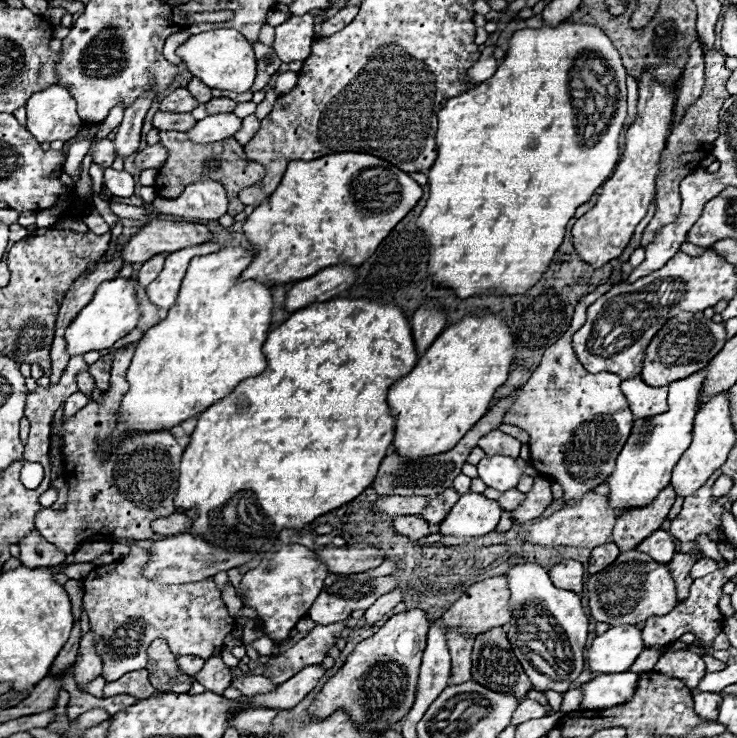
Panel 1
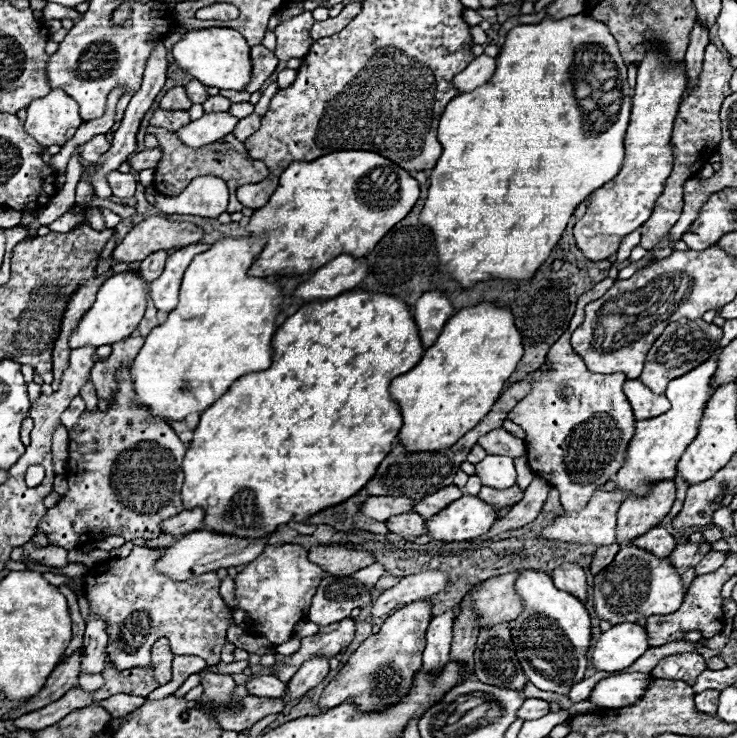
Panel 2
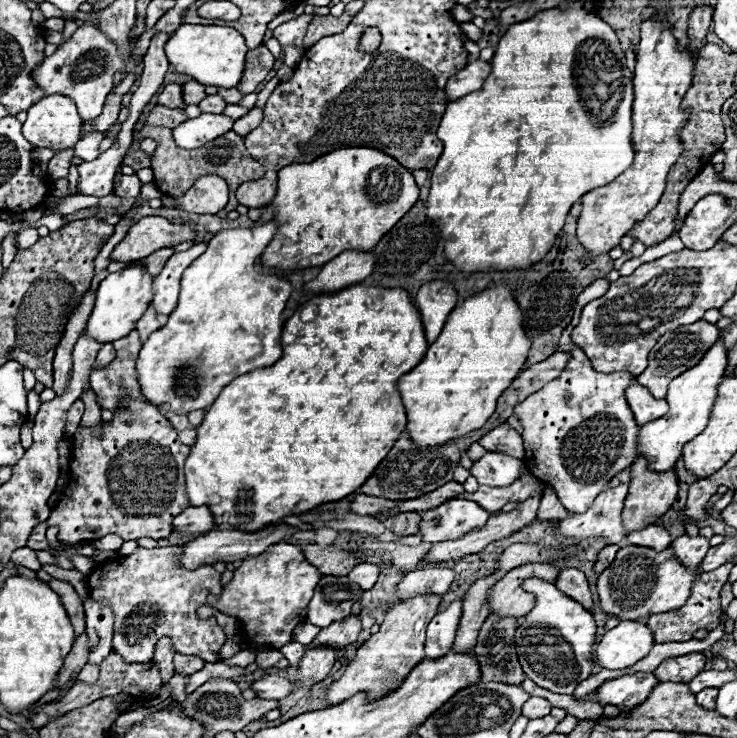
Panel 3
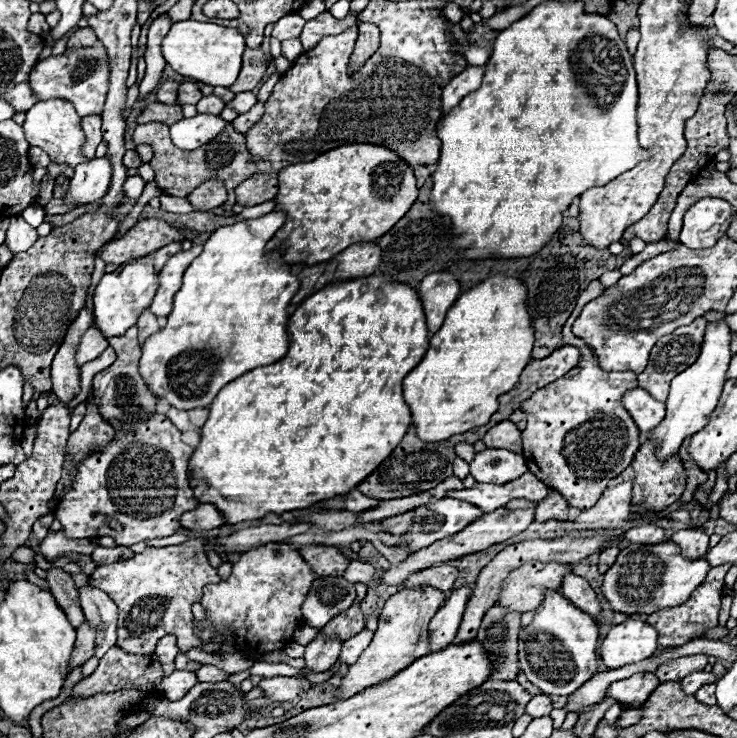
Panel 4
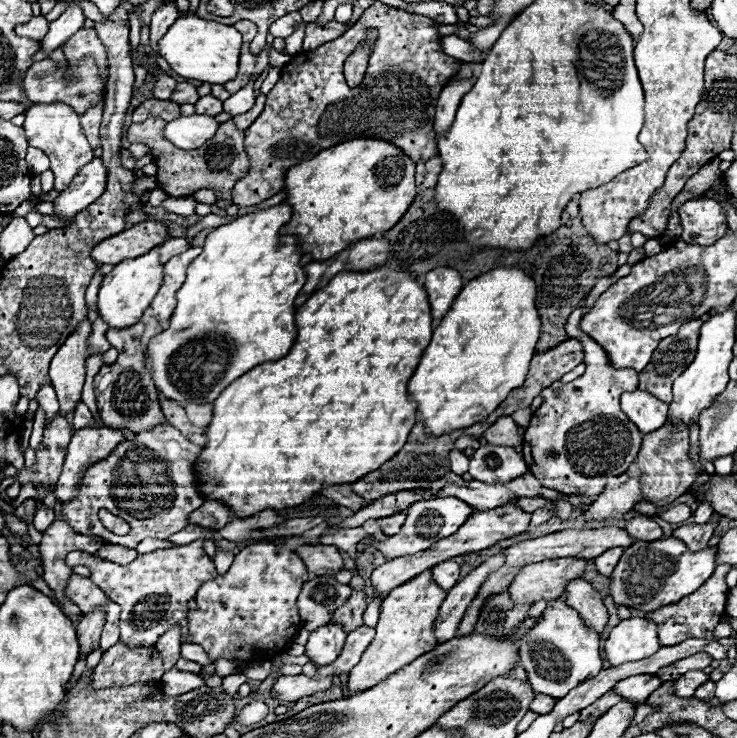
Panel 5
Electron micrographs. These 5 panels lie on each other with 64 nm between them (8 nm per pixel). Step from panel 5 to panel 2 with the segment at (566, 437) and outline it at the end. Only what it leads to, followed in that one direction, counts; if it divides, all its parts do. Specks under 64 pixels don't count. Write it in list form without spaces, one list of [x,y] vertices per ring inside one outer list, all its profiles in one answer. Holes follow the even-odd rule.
[[[606,278],[578,298],[568,330],[550,346],[544,368],[532,378],[532,392],[528,392],[508,414],[508,420],[526,430],[526,450],[532,472],[560,490],[560,502],[566,510],[584,508],[592,492],[618,472],[634,434],[636,418],[622,392],[626,376],[620,372],[588,372],[584,360],[570,346],[570,328],[578,328],[578,324],[584,322],[584,306],[604,296],[612,284],[614,280]],[[586,420],[590,420],[588,428],[576,428]]]

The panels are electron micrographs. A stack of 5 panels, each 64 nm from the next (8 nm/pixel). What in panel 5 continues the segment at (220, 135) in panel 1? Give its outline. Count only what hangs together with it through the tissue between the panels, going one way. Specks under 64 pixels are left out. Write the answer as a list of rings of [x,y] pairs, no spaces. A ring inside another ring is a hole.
[[[206,114],[180,116],[166,124],[164,136],[168,140],[174,140],[174,144],[184,150],[196,150],[216,134],[218,126],[220,122],[216,122],[214,116]]]

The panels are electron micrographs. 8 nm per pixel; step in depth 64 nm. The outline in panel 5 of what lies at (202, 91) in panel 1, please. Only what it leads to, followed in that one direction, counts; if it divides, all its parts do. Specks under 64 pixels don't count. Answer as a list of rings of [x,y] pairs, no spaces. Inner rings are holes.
[[[182,82],[176,86],[174,94],[172,94],[172,102],[178,102],[178,104],[194,104],[198,100],[198,92],[196,92],[196,86],[190,84],[190,82]]]

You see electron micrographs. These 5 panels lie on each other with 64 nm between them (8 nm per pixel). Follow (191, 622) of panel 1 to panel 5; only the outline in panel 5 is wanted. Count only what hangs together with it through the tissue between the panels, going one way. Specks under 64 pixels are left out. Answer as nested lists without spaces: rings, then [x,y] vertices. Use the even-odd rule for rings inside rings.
[[[198,538],[186,546],[174,546],[164,550],[154,550],[148,554],[140,554],[126,566],[114,562],[102,562],[86,552],[70,552],[65,558],[69,567],[82,564],[88,566],[92,576],[90,580],[100,586],[110,600],[122,606],[120,614],[120,640],[128,644],[128,648],[144,646],[150,648],[156,640],[172,626],[182,628],[182,644],[190,644],[188,640],[188,602],[196,596],[200,584],[214,580],[218,576],[214,562],[202,550],[204,538]]]

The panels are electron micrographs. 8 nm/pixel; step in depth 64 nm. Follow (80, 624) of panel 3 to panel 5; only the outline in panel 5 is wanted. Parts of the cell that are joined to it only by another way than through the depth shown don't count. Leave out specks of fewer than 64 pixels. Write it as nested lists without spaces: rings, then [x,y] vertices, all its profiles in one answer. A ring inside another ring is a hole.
[[[62,518],[52,522],[52,526],[42,534],[42,542],[38,546],[44,562],[44,580],[52,588],[58,602],[62,602],[64,612],[70,616],[70,620],[76,624],[84,614],[82,610],[64,594],[64,588],[68,586],[68,576],[72,574],[70,568],[64,564],[66,554],[75,550],[96,553],[104,542],[100,538],[92,536],[80,536],[76,534]]]

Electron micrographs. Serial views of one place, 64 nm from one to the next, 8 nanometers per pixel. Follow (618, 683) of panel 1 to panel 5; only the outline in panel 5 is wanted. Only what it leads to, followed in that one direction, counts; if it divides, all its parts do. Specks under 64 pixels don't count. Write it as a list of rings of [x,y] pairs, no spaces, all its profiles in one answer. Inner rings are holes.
[[[630,676],[620,680],[620,684],[614,686],[614,692],[624,700],[644,702],[660,684],[658,676]]]

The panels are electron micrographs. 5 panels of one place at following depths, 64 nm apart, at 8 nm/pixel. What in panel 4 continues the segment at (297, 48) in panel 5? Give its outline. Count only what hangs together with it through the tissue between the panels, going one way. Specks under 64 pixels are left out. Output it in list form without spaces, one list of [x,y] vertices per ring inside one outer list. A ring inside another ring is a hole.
[[[286,40],[286,42],[282,42],[282,56],[284,56],[286,60],[296,62],[302,52],[304,52],[304,48],[302,48],[300,40]]]

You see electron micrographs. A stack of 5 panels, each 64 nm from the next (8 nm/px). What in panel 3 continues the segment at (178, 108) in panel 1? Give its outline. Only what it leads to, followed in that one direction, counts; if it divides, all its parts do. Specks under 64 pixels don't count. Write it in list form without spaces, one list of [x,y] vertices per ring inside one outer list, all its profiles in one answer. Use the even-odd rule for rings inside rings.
[[[168,84],[162,94],[158,96],[158,104],[164,104],[166,108],[186,108],[182,98],[182,86],[180,84]]]

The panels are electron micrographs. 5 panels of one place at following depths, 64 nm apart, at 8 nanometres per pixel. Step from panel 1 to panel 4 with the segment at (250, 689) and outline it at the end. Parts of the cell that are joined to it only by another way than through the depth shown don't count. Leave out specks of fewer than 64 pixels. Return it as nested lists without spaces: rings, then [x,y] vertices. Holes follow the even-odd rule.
[[[272,676],[264,678],[258,688],[264,692],[264,698],[270,698],[274,702],[286,702],[292,700],[300,694],[302,688],[302,678],[290,678],[290,676]]]

